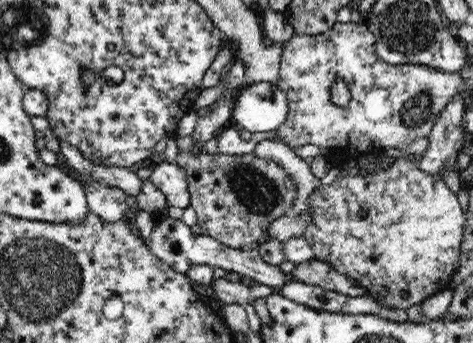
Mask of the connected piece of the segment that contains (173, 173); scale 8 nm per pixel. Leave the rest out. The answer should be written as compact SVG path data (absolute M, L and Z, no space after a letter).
M163 160L152 170L149 179L165 194L168 207L176 206L184 210L190 205L191 193L181 167Z

